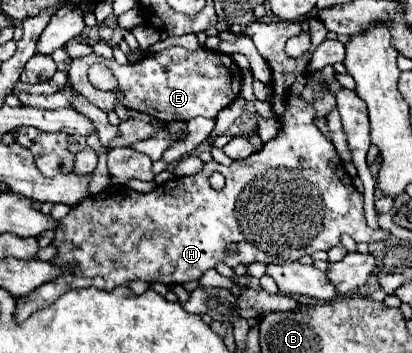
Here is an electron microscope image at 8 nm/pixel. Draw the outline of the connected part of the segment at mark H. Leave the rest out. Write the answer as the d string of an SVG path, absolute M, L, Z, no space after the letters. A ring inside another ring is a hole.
M310 19L310 49L298 57L290 59L284 53L286 39L300 35L302 27L300 23L262 23L254 21L244 31L260 51L260 55L266 59L270 71L272 71L272 111L276 119L280 121L280 133L272 141L264 143L262 151L252 153L250 157L242 161L234 161L230 167L218 165L216 161L206 163L206 167L198 175L190 177L176 177L162 185L158 185L150 193L138 193L128 189L126 185L112 185L104 191L86 197L80 205L72 207L72 211L62 219L64 229L56 229L54 245L58 247L58 255L52 259L56 265L66 263L78 263L80 269L70 275L60 275L56 281L44 283L26 297L18 299L16 307L16 321L28 319L34 311L44 309L52 305L62 293L70 289L84 289L84 287L96 287L104 291L112 291L114 287L128 285L136 279L148 281L148 283L166 283L166 285L182 285L188 281L200 279L208 269L214 269L218 263L226 263L230 267L236 267L238 263L296 263L302 255L312 255L316 251L328 251L330 247L340 243L340 235L348 233L356 243L374 243L388 239L388 233L384 229L370 229L364 219L362 209L362 193L354 187L352 177L346 173L334 145L322 135L322 131L316 127L316 119L326 119L326 115L336 105L336 91L342 89L342 85L336 81L334 67L324 67L318 73L310 71L310 59L316 47L326 39L328 29L318 21ZM320 81L328 81L330 93L320 95L318 85ZM212 171L220 171L226 177L224 189L216 191L210 185ZM230 243L238 243L238 253L228 255L226 247Z

